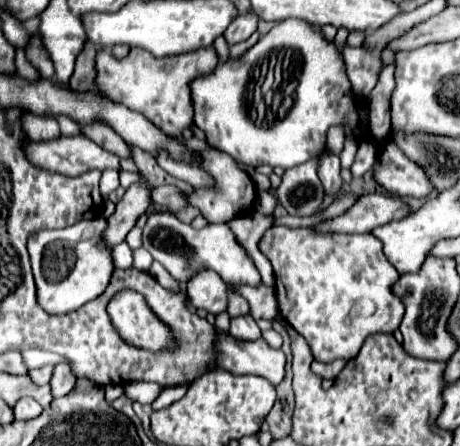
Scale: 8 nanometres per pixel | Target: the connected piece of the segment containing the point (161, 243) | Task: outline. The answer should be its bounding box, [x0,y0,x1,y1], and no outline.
[142,214,260,286]

